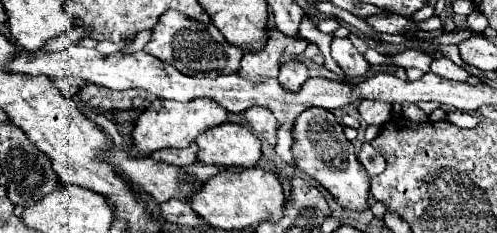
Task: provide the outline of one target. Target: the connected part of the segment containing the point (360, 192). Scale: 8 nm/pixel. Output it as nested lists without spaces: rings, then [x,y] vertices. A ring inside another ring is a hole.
[[[321,107],[305,109],[301,115],[297,115],[295,125],[291,129],[291,137],[293,137],[291,153],[295,157],[297,169],[311,175],[325,189],[329,189],[329,193],[335,197],[339,205],[353,211],[361,211],[367,207],[369,175],[365,167],[357,161],[351,141],[347,141],[343,135],[343,125],[331,111]]]

